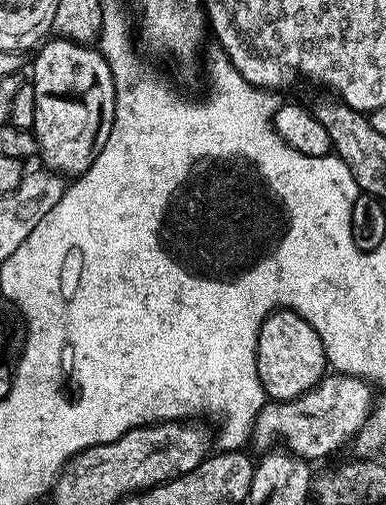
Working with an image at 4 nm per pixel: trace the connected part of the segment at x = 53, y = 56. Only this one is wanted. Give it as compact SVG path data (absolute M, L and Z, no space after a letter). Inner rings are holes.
M48 39L39 46L38 52L35 54L36 58L31 58L30 70L32 69L32 90L34 91L34 123L31 131L36 136L36 148L38 150L39 160L44 160L43 163L49 170L61 175L79 175L85 173L88 168L94 163L94 159L98 159L98 155L102 151L102 147L106 147L106 139L110 139L110 131L114 123L114 99L116 92L114 91L114 79L112 72L108 66L108 60L101 55L99 48L90 45L79 45L73 41L65 41L63 39Z

